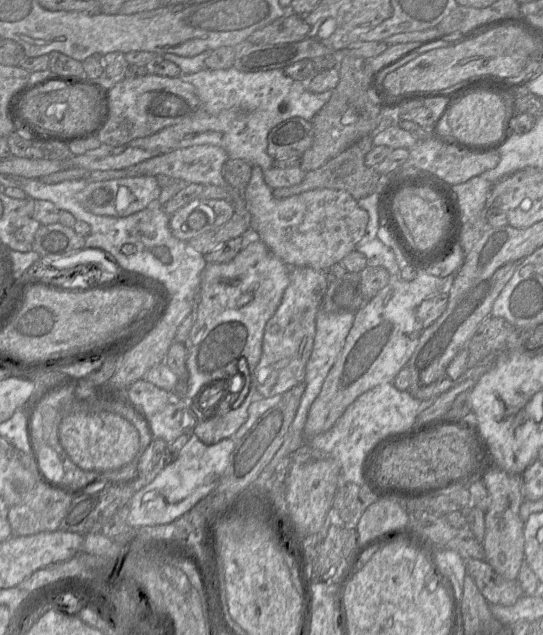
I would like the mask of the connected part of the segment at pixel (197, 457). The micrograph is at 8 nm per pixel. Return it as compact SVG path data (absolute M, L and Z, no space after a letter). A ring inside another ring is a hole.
M192 434L178 458L133 495L129 502L127 524L132 528L163 525L187 513L219 484L234 449L235 442L231 438L206 445Z

